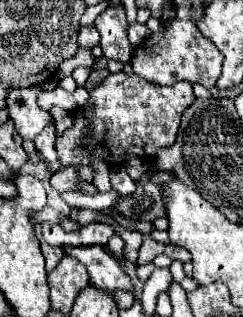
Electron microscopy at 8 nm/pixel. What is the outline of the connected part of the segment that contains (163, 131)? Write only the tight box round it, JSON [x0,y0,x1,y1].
[56,73,196,181]

